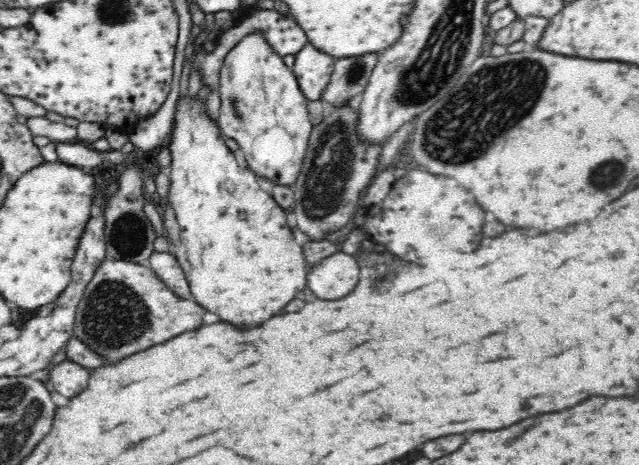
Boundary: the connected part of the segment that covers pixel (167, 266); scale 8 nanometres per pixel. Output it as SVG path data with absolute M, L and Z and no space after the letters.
M172 251L152 253L148 267L176 294L184 299L192 298L192 292L180 262Z

